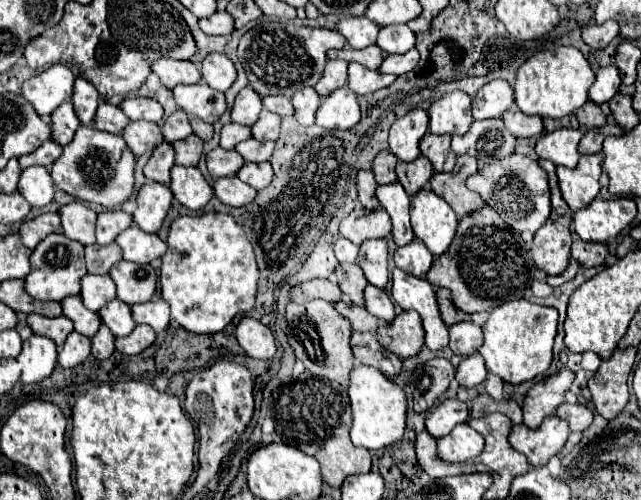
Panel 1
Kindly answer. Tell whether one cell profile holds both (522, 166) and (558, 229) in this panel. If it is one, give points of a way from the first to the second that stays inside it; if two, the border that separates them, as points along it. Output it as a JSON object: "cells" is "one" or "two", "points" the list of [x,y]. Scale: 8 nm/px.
{"cells":"two","points":[[534,234],[541,226],[545,225],[551,213],[548,174],[544,168],[539,166],[536,159]]}

